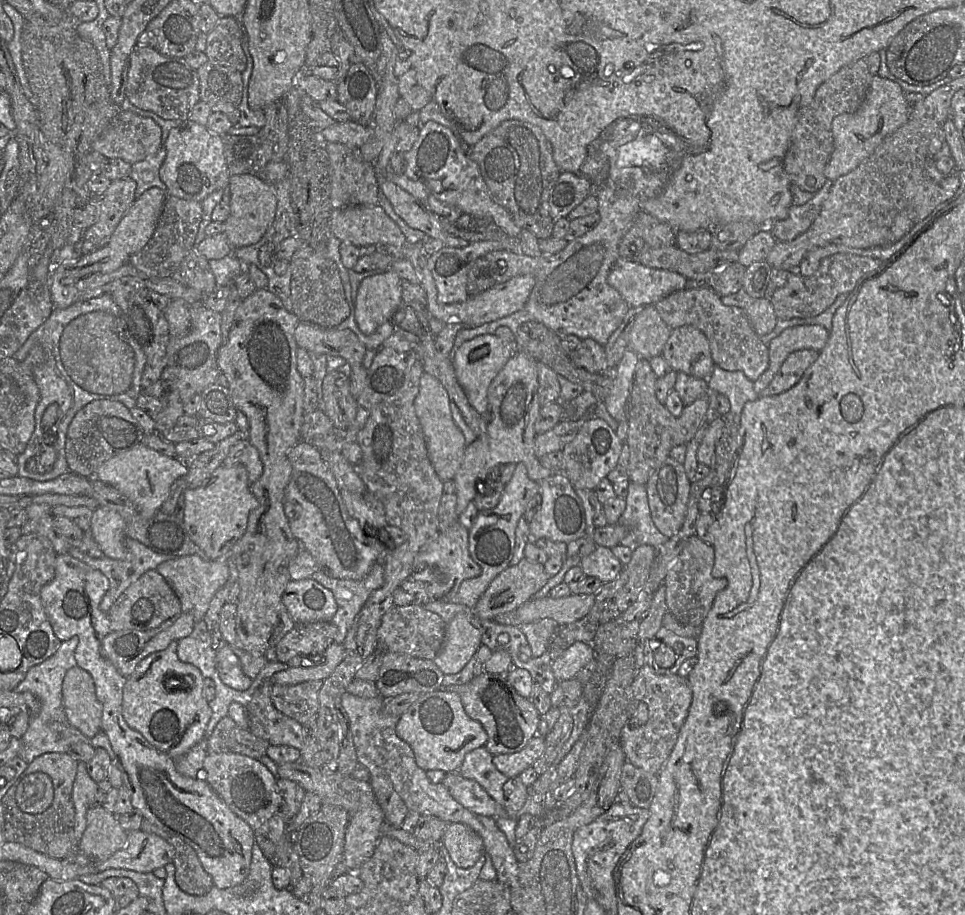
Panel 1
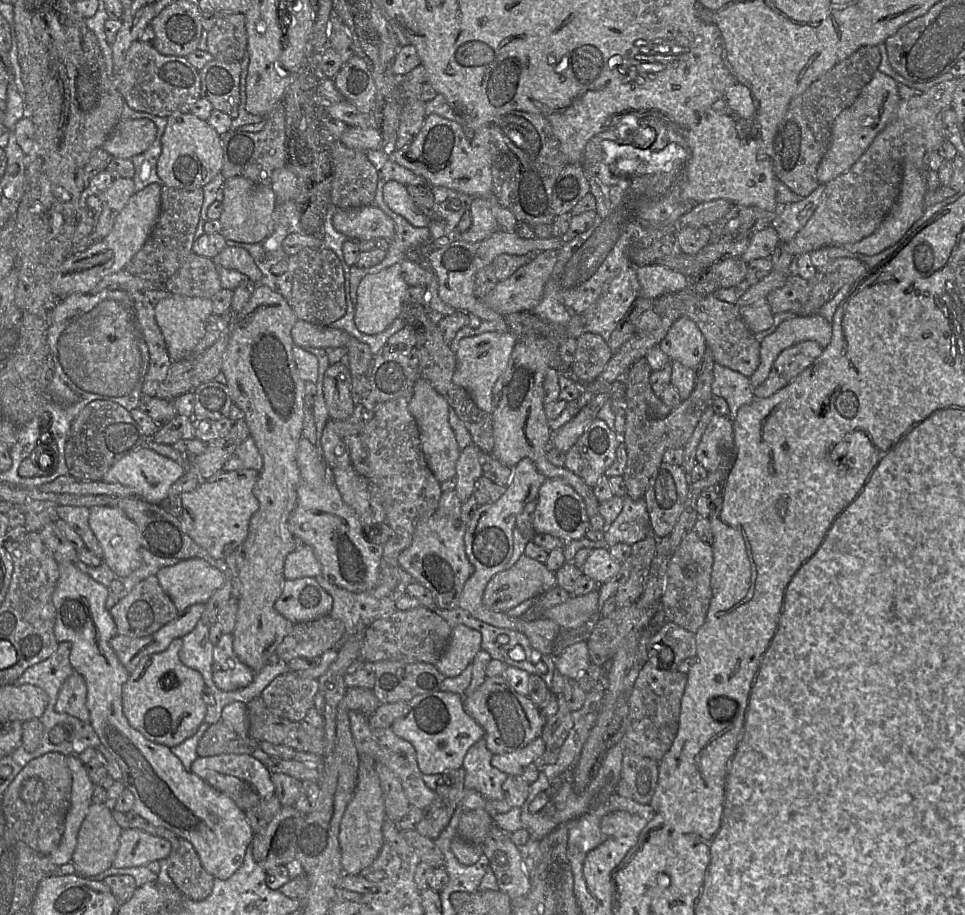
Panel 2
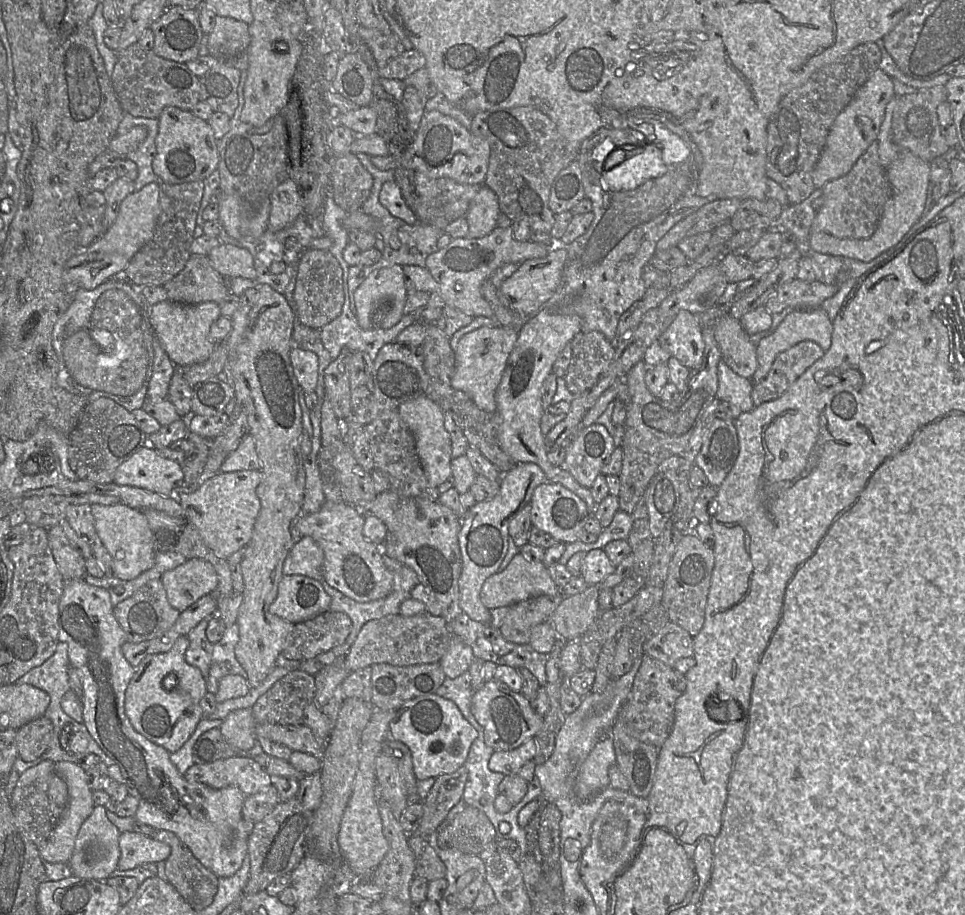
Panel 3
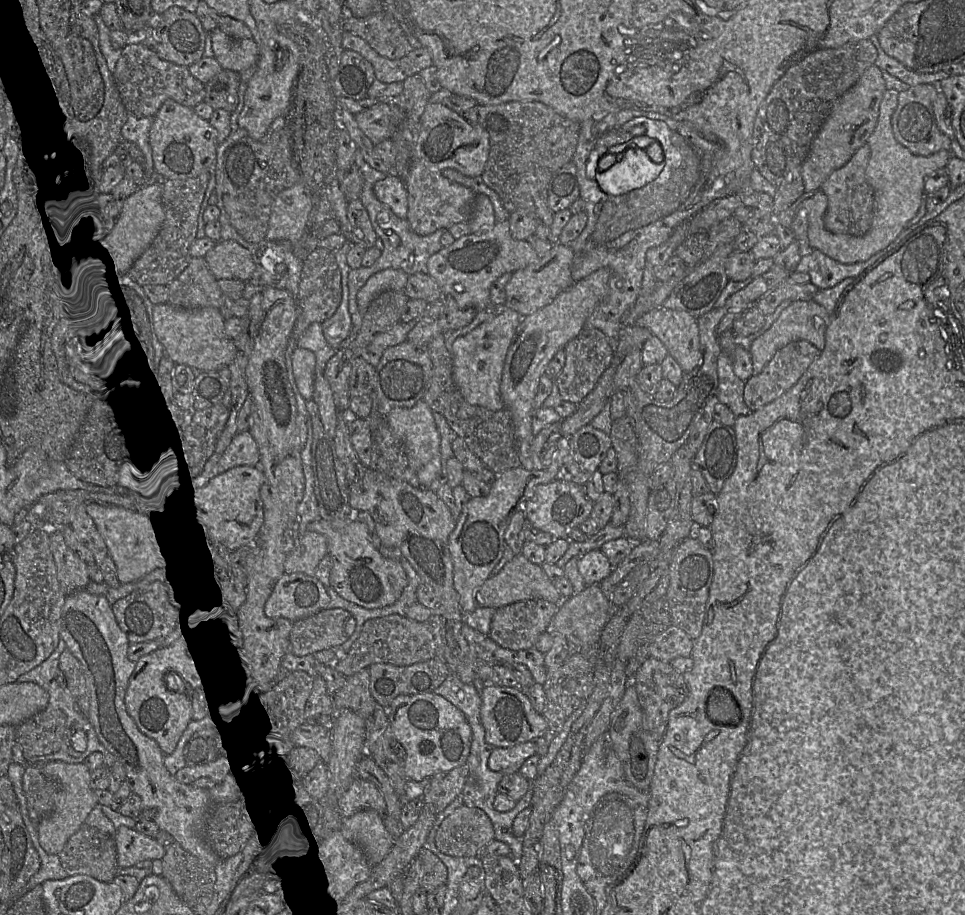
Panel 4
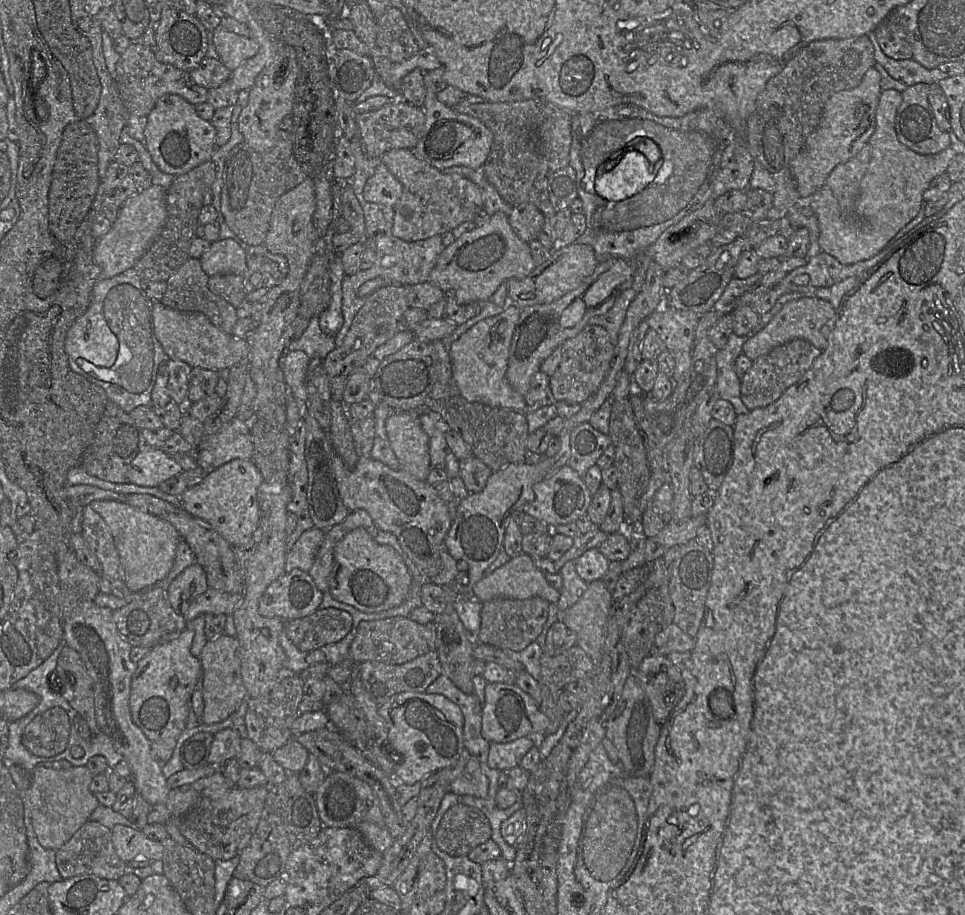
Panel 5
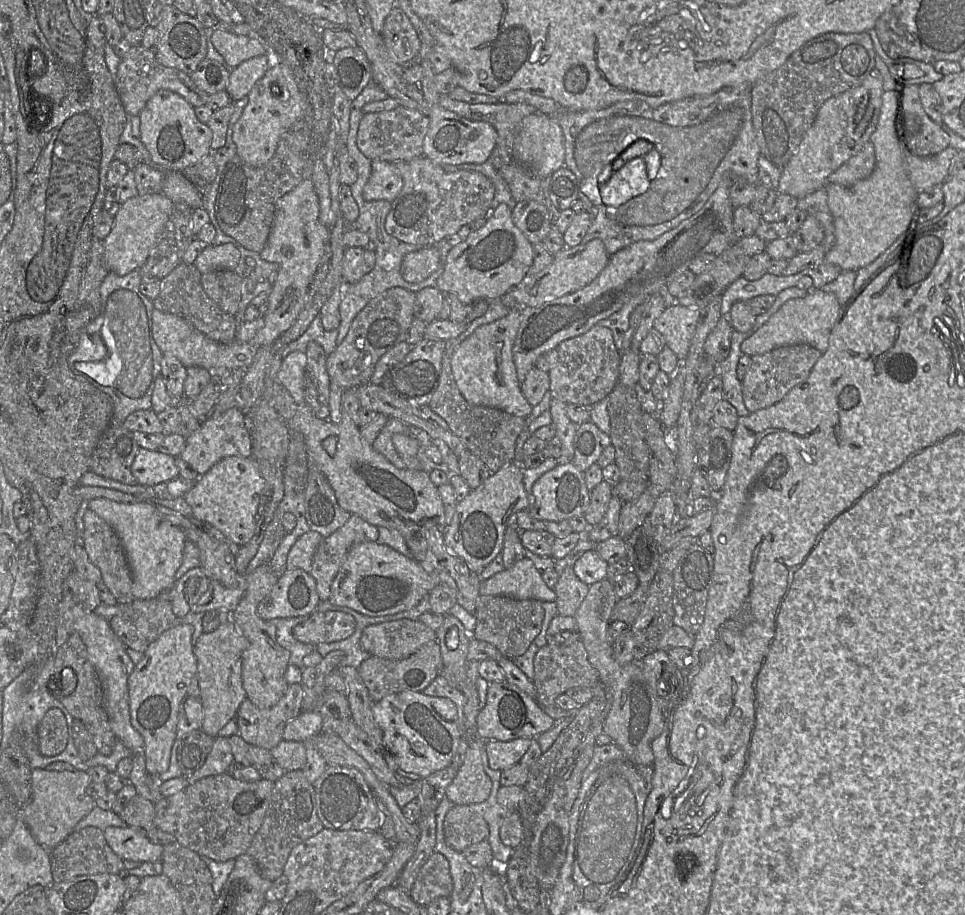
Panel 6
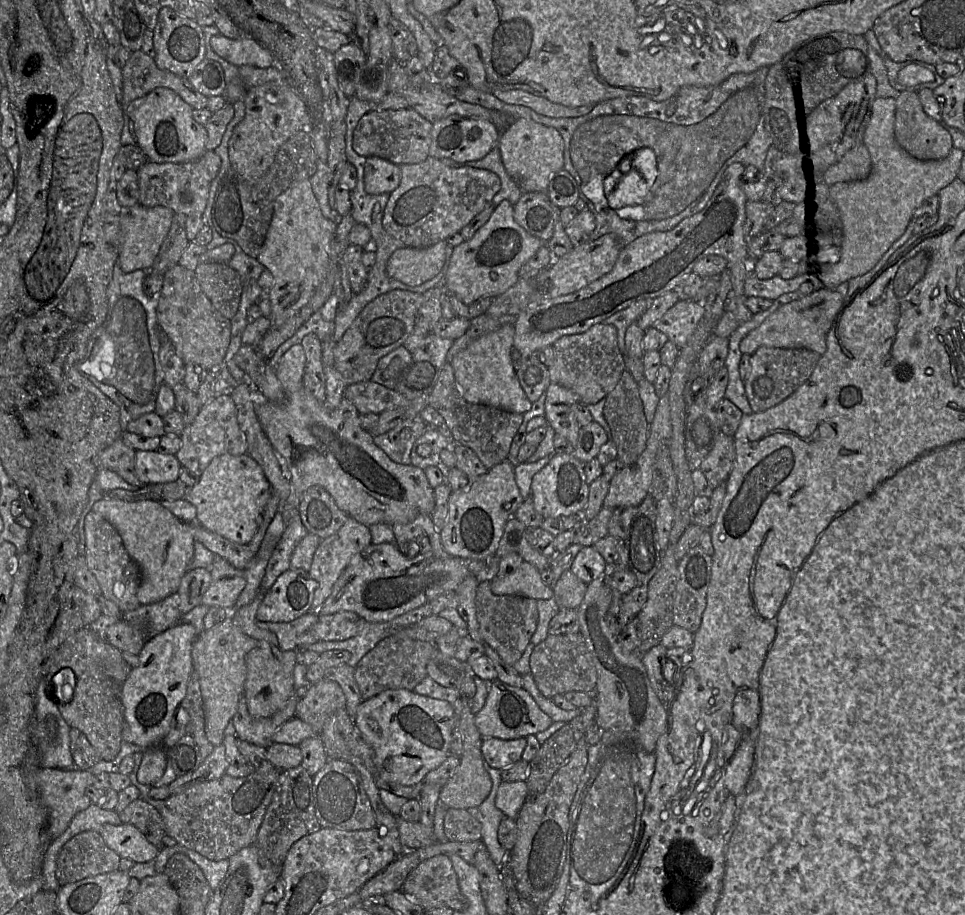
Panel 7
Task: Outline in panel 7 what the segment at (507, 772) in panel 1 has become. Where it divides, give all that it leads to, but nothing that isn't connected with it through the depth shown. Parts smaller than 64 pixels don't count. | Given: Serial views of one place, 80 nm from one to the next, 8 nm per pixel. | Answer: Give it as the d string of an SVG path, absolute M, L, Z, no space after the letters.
M485 738L481 744L481 753L491 768L502 770L521 760L526 743L526 738L512 740Z

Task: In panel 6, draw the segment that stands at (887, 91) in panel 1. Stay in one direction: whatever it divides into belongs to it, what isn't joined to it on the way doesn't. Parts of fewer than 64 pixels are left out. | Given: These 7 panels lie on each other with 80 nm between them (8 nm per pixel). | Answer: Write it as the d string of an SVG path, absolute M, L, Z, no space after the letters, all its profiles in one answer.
M874 68L858 86L827 99L819 108L797 151L782 169L778 193L801 199L820 188L825 188L829 175L869 142L879 114L883 92L882 76Z

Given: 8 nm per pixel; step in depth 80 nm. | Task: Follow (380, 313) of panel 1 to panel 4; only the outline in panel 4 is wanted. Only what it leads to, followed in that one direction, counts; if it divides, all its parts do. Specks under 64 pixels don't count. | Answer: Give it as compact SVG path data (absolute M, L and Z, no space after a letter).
M388 268L375 273L357 292L356 300L360 314L364 314L370 303L382 292L403 291L408 275L402 269Z

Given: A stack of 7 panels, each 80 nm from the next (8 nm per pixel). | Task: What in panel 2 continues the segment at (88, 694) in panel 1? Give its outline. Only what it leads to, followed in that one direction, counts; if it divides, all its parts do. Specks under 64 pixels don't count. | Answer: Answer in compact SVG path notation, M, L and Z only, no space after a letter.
M73 672L62 684L56 702L56 710L73 716L84 723L90 723L90 713L86 705L87 686L85 679Z

